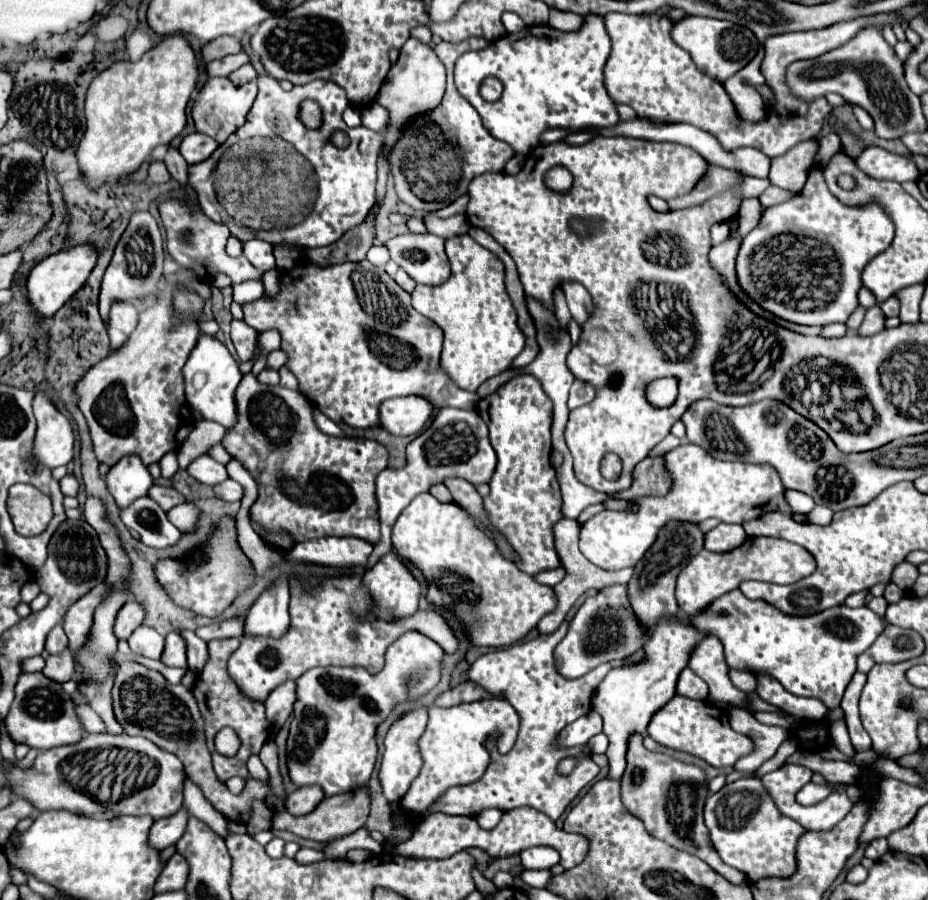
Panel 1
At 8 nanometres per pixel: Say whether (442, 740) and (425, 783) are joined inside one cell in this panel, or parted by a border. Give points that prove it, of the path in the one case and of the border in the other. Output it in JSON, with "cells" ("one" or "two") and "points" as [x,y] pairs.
{"cells":"one","points":[[432,761],[423,777]]}

